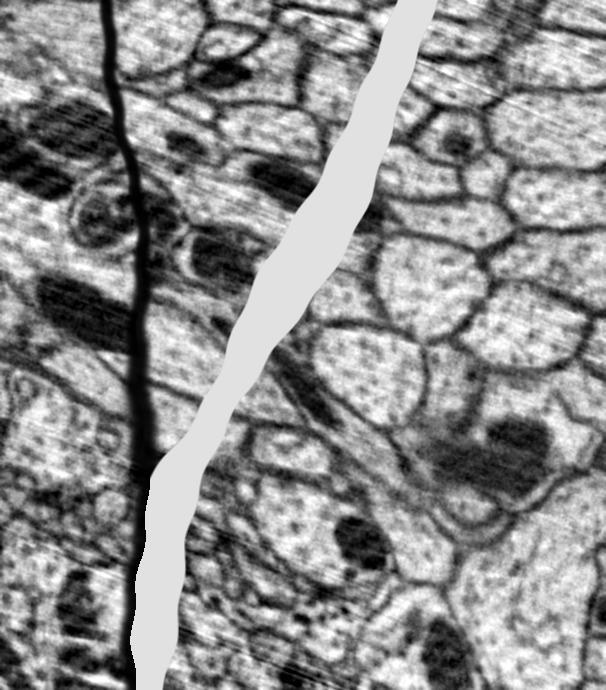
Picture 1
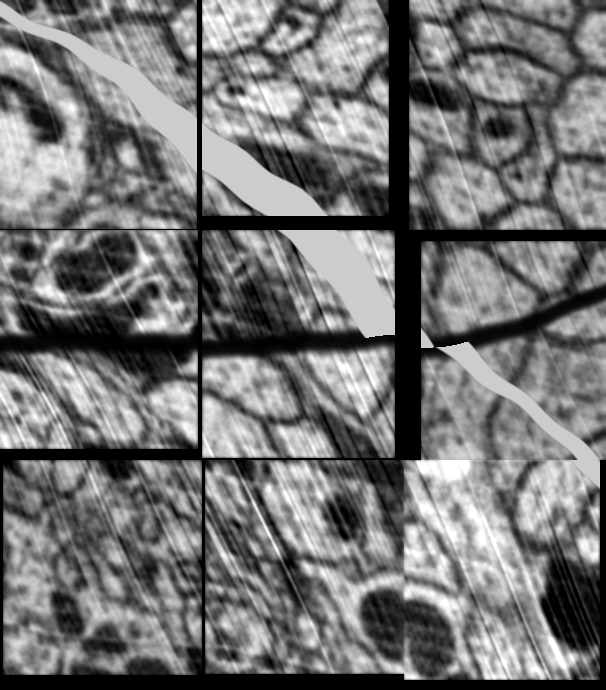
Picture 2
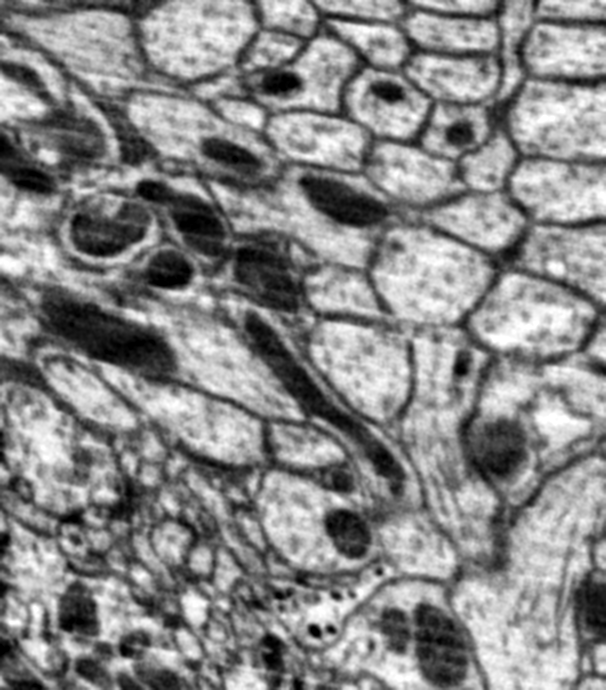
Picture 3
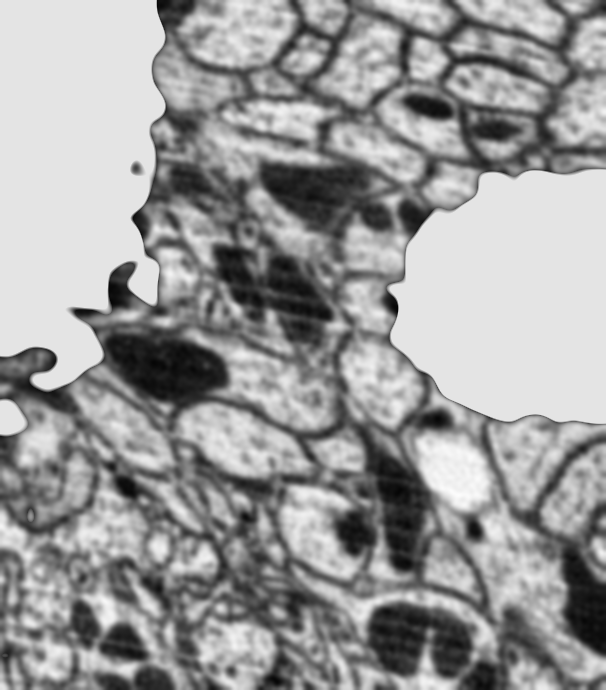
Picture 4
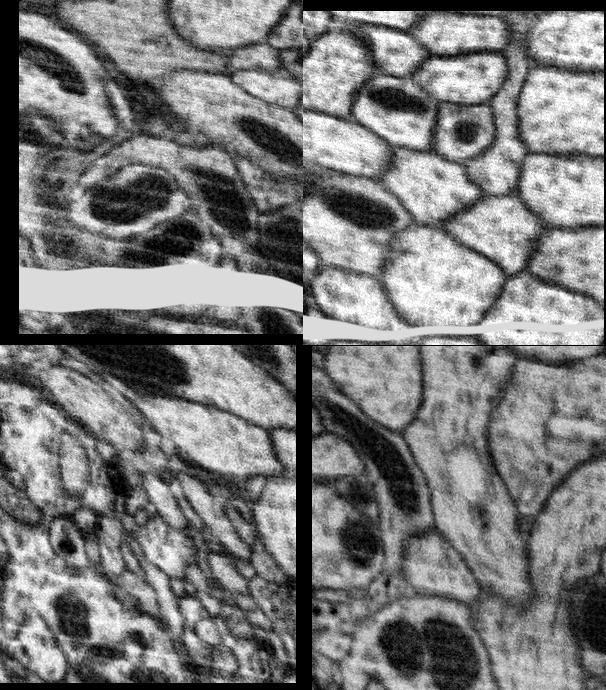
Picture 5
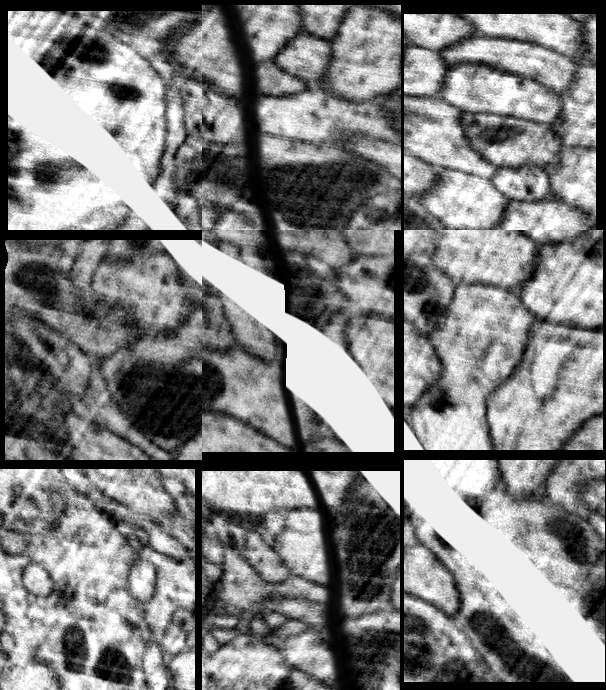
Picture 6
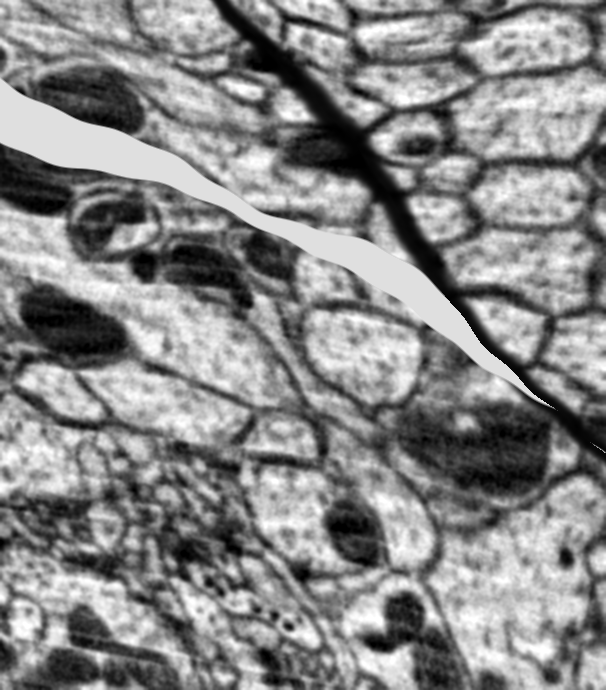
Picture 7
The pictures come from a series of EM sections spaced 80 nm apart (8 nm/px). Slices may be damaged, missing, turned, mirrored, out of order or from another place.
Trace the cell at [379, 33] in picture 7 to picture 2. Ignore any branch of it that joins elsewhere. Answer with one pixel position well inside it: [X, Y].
[484, 28]

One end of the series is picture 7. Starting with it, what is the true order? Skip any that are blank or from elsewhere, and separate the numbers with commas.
7, 1, 3, 5, 2, 4, 6

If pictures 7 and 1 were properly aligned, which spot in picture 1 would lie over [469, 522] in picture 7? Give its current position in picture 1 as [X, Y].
[474, 526]

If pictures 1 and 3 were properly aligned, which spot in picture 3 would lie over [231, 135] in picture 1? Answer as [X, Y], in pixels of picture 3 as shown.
[270, 143]

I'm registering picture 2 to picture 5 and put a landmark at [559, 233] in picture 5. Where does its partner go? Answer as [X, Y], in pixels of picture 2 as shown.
[583, 253]

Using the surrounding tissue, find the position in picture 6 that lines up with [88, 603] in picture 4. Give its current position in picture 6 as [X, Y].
[75, 626]

